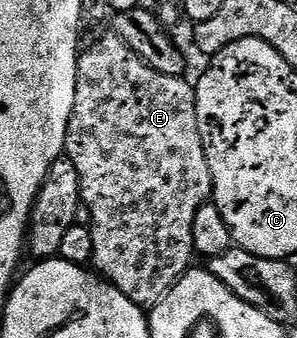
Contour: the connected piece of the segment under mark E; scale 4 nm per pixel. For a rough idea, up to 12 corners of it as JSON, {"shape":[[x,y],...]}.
{"shape":[[84,47],[66,159],[93,268],[144,310],[212,199],[194,87]]}

